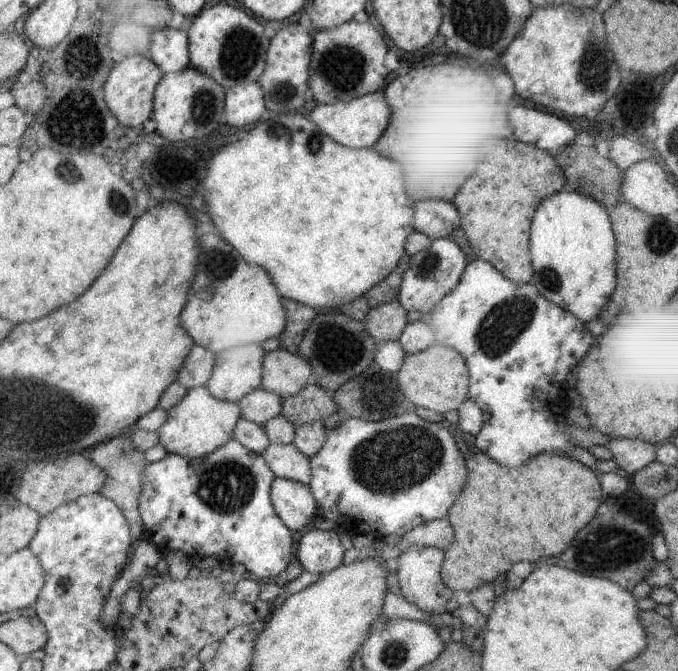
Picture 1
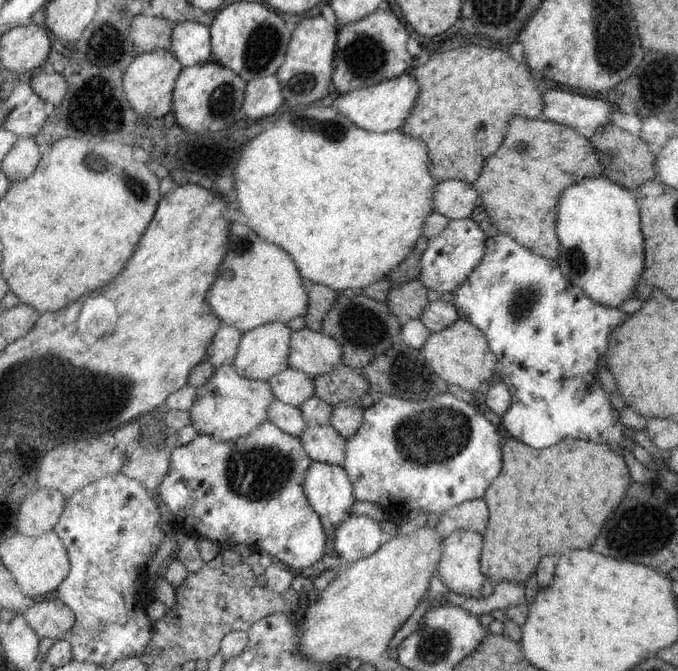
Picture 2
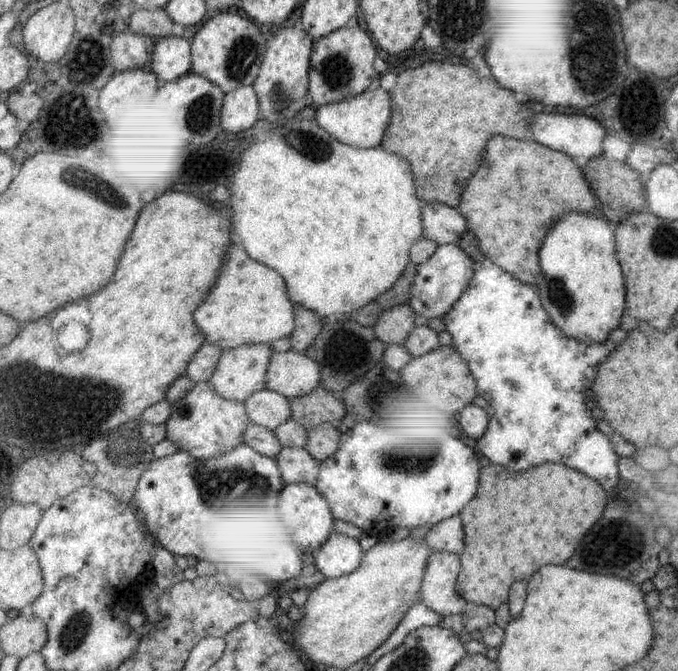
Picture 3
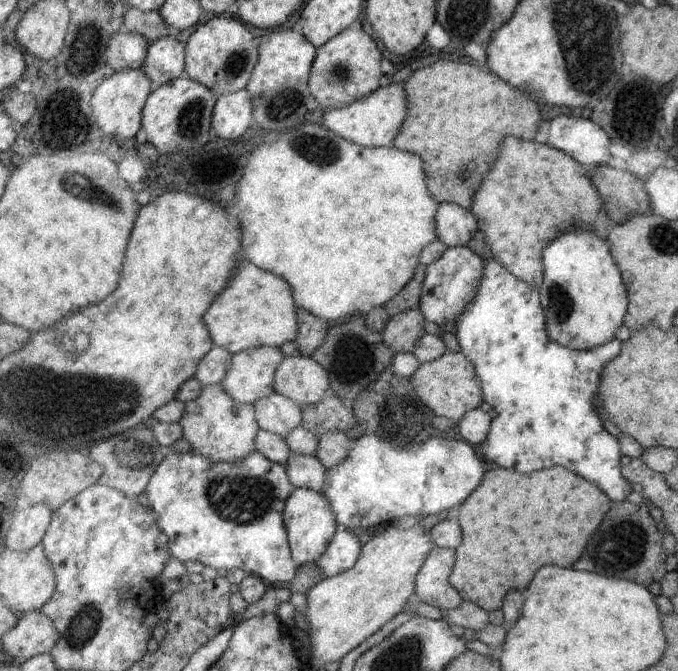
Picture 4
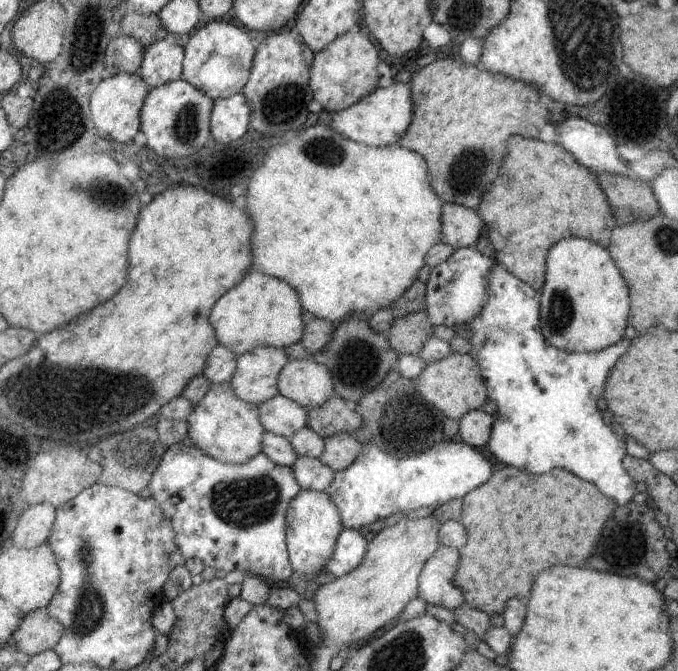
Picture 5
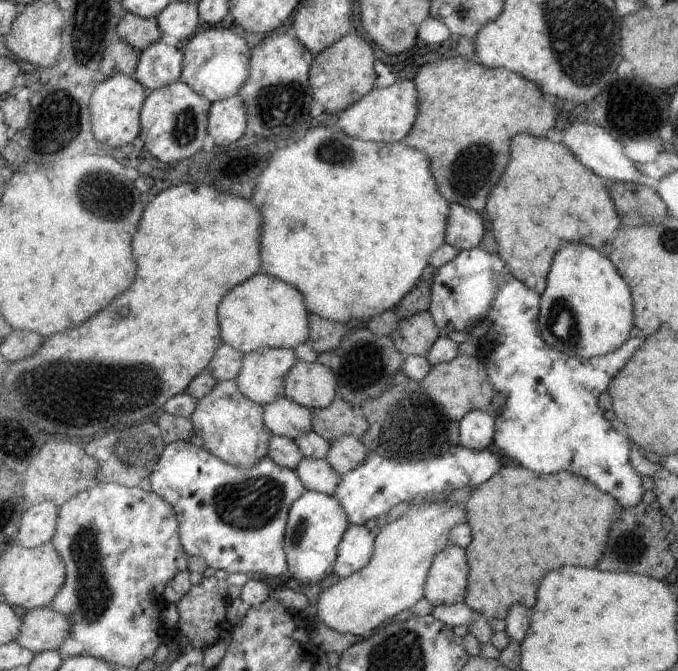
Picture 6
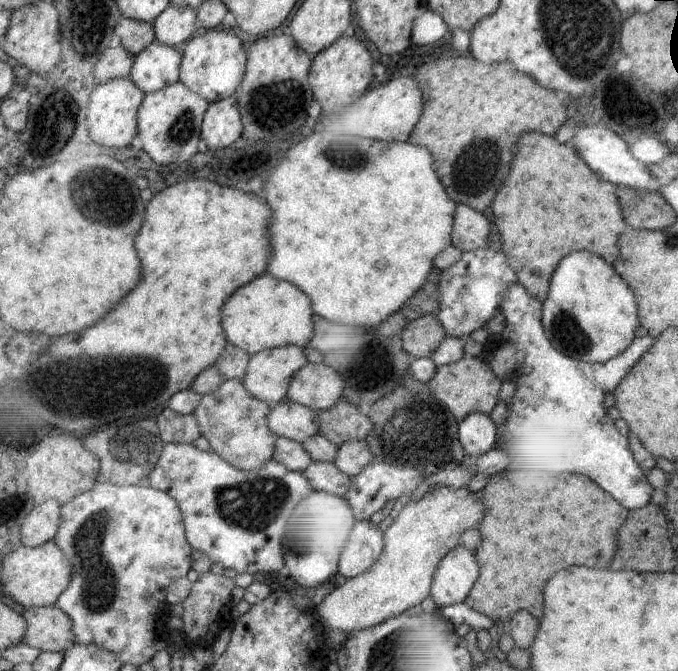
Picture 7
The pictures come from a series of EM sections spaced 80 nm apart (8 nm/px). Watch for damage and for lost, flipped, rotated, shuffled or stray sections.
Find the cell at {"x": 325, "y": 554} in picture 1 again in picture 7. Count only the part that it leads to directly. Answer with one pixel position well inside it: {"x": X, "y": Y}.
{"x": 366, "y": 545}

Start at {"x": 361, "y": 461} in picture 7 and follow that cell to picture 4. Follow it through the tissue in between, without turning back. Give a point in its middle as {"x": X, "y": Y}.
{"x": 333, "y": 447}

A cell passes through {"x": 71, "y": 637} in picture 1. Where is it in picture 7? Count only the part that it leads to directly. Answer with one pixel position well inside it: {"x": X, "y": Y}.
{"x": 128, "y": 544}

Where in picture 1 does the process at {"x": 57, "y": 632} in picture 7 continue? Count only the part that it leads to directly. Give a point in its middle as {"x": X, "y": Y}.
{"x": 27, "y": 635}

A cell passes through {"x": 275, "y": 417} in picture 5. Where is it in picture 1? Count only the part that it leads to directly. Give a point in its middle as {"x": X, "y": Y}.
{"x": 263, "y": 405}

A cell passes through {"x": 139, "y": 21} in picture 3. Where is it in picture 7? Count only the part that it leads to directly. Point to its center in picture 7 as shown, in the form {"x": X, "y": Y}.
{"x": 137, "y": 35}

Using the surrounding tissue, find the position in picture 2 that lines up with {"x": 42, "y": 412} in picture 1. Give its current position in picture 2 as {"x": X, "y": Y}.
{"x": 62, "y": 396}

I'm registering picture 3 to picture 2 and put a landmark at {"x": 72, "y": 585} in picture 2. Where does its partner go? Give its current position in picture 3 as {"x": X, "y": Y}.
{"x": 43, "y": 600}

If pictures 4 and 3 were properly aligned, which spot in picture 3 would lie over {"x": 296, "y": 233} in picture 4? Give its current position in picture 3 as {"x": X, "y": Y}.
{"x": 297, "y": 232}

